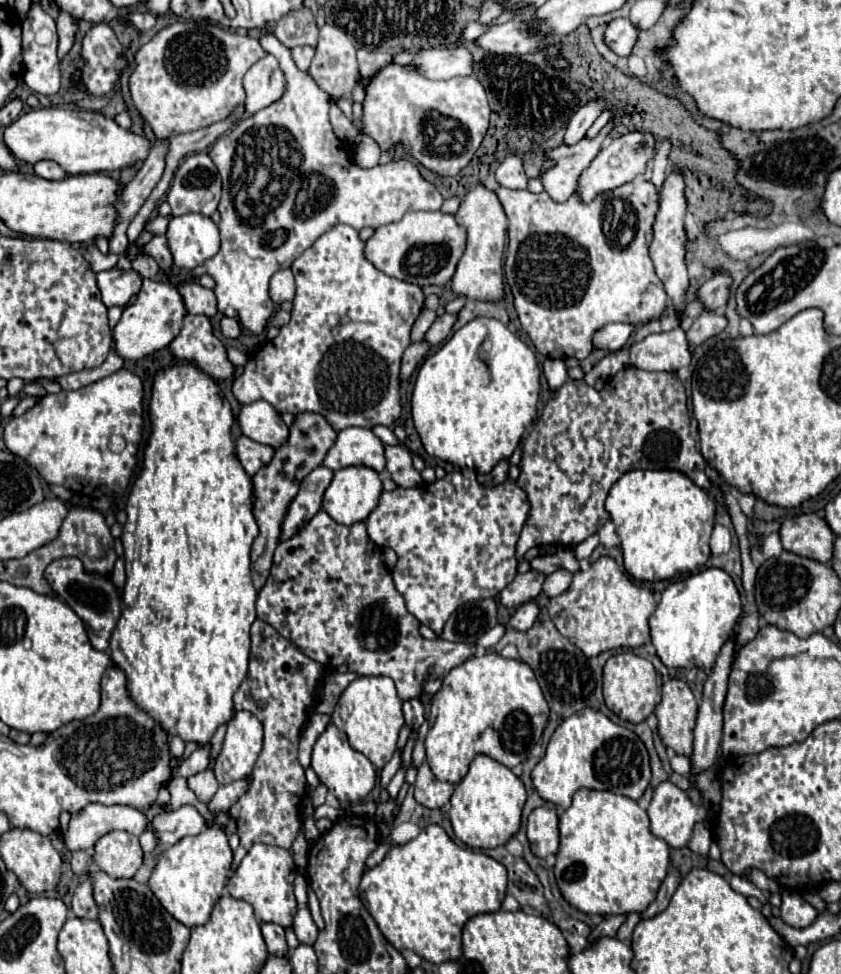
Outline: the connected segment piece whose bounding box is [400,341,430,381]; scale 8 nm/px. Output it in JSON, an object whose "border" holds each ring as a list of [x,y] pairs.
{"border":[[[426,341],[420,343],[412,343],[402,357],[402,369],[400,369],[400,381],[408,381],[410,375],[414,373],[414,369],[424,361],[424,357],[428,355],[430,345]]]}

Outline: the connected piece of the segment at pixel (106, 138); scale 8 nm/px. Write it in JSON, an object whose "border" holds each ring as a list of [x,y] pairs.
{"border":[[[64,107],[32,109],[20,115],[4,129],[4,145],[20,161],[34,165],[36,161],[50,159],[56,161],[68,175],[124,169],[136,161],[144,161],[150,153],[146,137],[118,127],[112,119],[100,113]]]}

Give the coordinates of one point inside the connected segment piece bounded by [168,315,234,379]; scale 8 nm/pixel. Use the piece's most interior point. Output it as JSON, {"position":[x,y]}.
{"position":[195,342]}

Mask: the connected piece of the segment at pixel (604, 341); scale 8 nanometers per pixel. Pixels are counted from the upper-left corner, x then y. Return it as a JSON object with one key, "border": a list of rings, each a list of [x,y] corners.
{"border":[[[608,323],[594,333],[592,345],[594,345],[594,349],[602,349],[606,353],[620,351],[626,345],[632,331],[634,331],[634,327],[628,323]]]}

